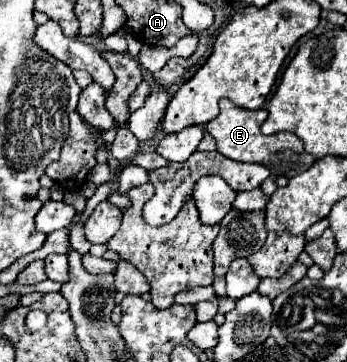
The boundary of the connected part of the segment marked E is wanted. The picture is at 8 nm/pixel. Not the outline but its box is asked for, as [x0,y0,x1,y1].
[206,98,314,178]

